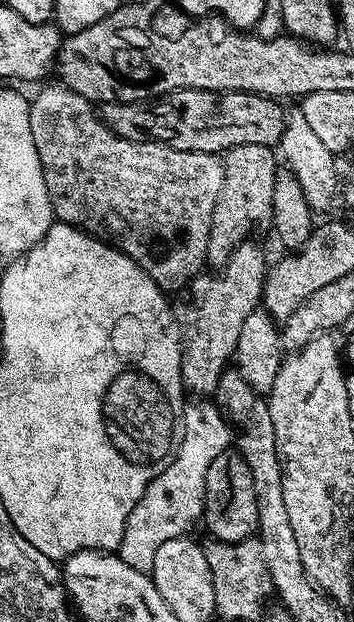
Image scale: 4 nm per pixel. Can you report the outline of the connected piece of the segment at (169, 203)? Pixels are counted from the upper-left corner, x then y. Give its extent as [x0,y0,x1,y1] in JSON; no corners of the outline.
[29,84,223,292]

